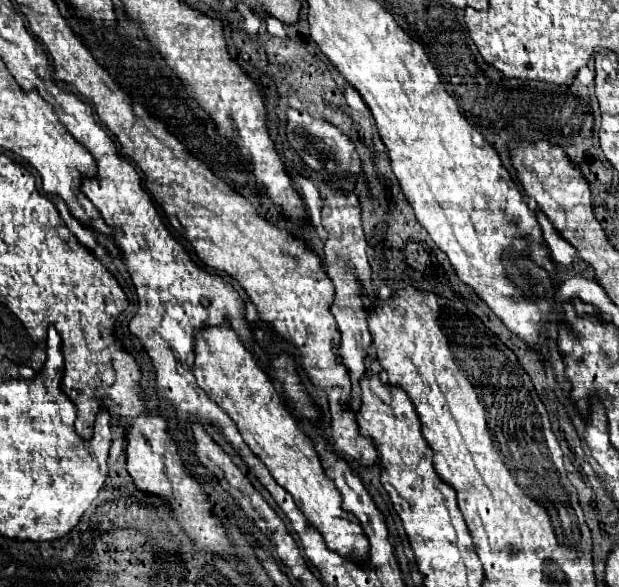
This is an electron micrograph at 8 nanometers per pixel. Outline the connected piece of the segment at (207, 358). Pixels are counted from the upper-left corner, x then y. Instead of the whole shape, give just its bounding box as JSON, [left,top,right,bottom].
[192,324,370,564]

